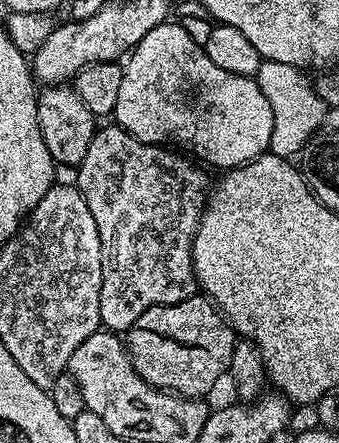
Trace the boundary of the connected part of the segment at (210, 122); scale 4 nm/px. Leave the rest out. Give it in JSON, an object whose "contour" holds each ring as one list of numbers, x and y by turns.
{"contour":[[167,21,156,25,156,29,148,29,148,33,144,33,144,37,136,44,133,51,129,52,122,69,120,93,116,100,116,109,112,119,117,126,123,127,128,133,132,133,132,137,136,137,140,141,159,145,173,145,175,148,189,153,195,160,201,161,203,164,211,163,214,167,222,167,221,169,242,167,245,163,251,163,251,161,257,159,258,156,267,154,270,149,270,138,272,137,272,109,268,105,268,97,264,97,264,93,260,93,257,78,228,73,224,69,220,69,220,65,212,65,212,60,209,59,205,46,192,41,192,37,188,37,188,33,184,33,182,24,178,21,174,21,174,23,173,21]]}

